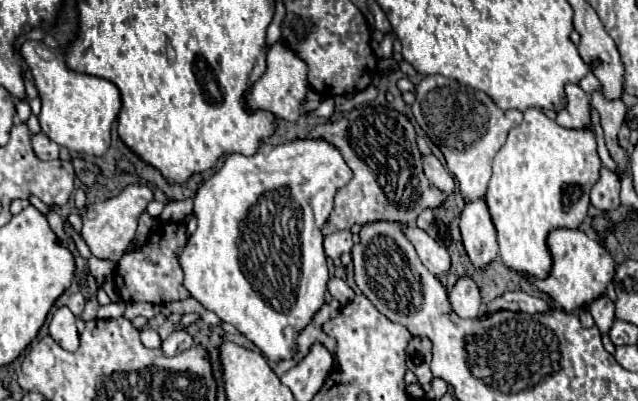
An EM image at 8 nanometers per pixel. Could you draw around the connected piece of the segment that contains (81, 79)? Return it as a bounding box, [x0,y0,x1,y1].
[21,40,121,156]

